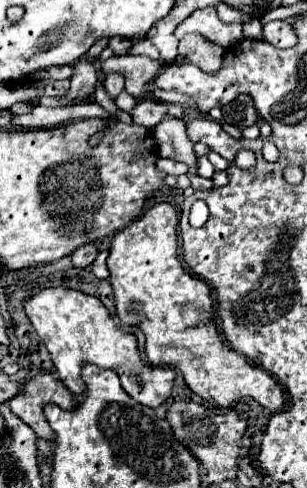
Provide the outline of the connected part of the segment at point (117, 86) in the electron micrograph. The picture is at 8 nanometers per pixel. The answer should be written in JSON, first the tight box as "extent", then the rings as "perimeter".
{"extent":[105,73,125,97],"perimeter":[[[109,73],[105,79],[105,89],[111,97],[119,95],[125,89],[125,77],[121,73]]]}

